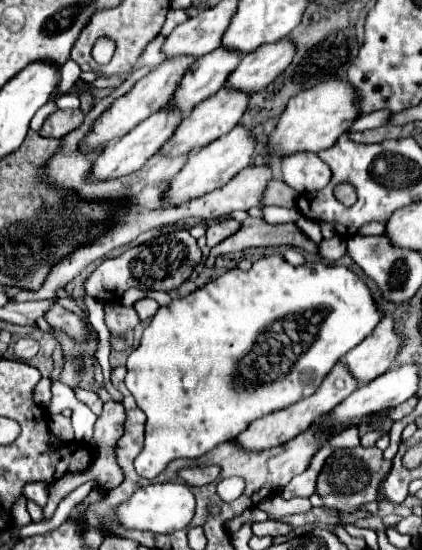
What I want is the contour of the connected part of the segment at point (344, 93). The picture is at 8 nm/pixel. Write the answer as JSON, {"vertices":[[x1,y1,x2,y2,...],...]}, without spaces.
{"vertices":[[329,80,293,96,283,114,279,116,275,130,269,134,269,158,281,160,297,152,321,152,333,146,333,142,337,142,337,138,347,132,351,122,357,118,353,98,353,88,345,80]]}

